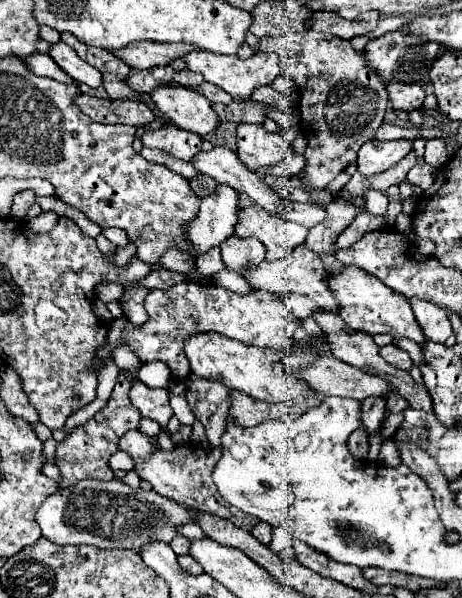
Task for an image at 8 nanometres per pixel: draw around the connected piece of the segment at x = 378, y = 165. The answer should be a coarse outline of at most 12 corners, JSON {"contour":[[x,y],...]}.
{"contour":[[412,141],[364,143],[358,173],[382,173],[412,151]]}

